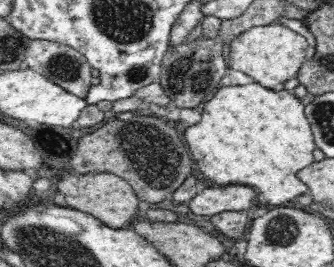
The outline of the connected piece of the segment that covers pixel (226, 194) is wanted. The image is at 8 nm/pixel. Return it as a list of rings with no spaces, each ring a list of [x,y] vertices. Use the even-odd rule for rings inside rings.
[[[228,185],[218,189],[208,187],[200,194],[196,194],[187,204],[193,214],[212,217],[224,211],[246,211],[252,207],[252,201],[256,197],[256,191],[250,187],[240,185]]]

